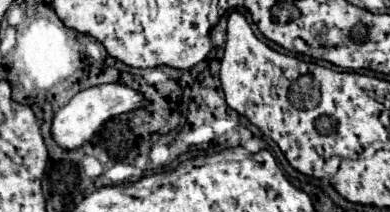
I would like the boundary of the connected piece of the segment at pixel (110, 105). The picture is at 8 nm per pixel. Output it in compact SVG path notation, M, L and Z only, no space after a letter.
M121 83L95 85L95 87L79 91L65 107L61 107L55 113L51 133L53 133L53 139L57 141L57 145L61 145L65 149L77 149L85 141L89 141L91 133L95 133L101 127L101 123L105 123L109 117L117 117L121 113L129 113L129 111L137 111L137 109L147 109L149 105L151 105L149 99L141 91L131 89L127 85L121 85Z

